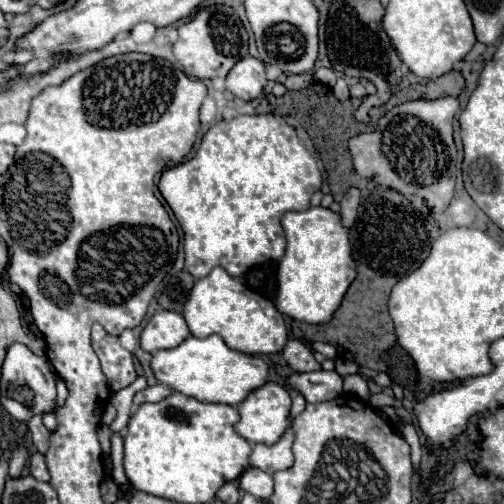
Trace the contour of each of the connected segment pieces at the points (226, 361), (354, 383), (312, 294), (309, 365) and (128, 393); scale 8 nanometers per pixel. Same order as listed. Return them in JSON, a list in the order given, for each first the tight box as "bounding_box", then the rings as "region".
[{"bounding_box":[150,334,268,406],"region":[[[216,334],[208,338],[188,336],[176,348],[154,352],[150,368],[156,380],[170,386],[174,392],[182,392],[202,402],[230,406],[238,406],[252,390],[260,388],[268,380],[268,364],[262,358],[230,350],[226,342]]]},{"bounding_box":[344,374,370,400],"region":[[[350,374],[350,376],[344,378],[344,392],[354,394],[354,396],[358,396],[362,400],[368,400],[368,396],[370,396],[366,380],[362,376],[358,376],[358,374]]]},{"bounding_box":[274,206,356,324],"region":[[[322,206],[304,212],[286,212],[282,216],[282,228],[286,234],[286,254],[278,264],[278,292],[274,306],[294,320],[326,324],[332,320],[332,314],[356,278],[348,230],[342,226],[338,214]]]},{"bounding_box":[284,340,320,372],"region":[[[290,340],[284,348],[284,358],[286,362],[296,370],[296,372],[312,372],[312,370],[320,370],[320,364],[314,360],[312,350],[306,348],[302,342],[298,340]]]},{"bounding_box":[110,376,146,432],"region":[[[140,376],[140,378],[138,378],[134,384],[130,384],[128,388],[118,390],[118,392],[112,392],[110,402],[112,402],[112,404],[114,404],[114,408],[118,410],[116,420],[110,424],[110,430],[112,430],[112,432],[122,432],[122,430],[126,428],[128,418],[130,418],[132,398],[134,398],[134,394],[136,394],[138,390],[142,390],[142,388],[146,388],[146,378],[144,378],[144,376]]]}]

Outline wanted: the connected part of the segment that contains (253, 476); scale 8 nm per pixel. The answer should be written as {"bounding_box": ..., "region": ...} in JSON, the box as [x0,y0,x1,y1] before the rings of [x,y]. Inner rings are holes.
{"bounding_box":[238,468,274,500],"region":[[[248,468],[242,472],[242,476],[238,478],[238,486],[256,496],[256,498],[262,498],[262,500],[268,500],[272,490],[274,490],[274,480],[270,474],[258,470],[258,468]]]}

